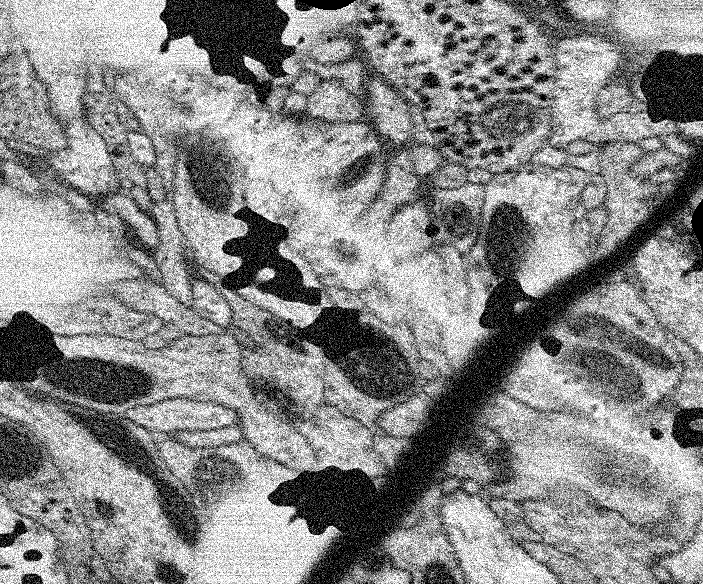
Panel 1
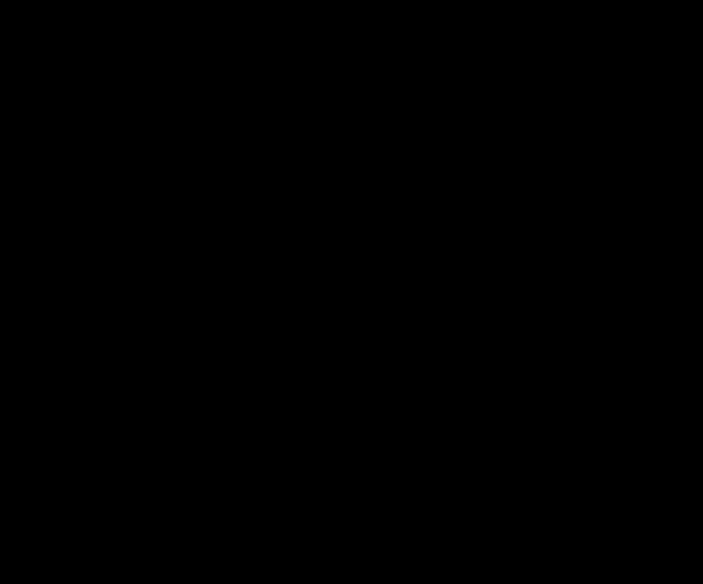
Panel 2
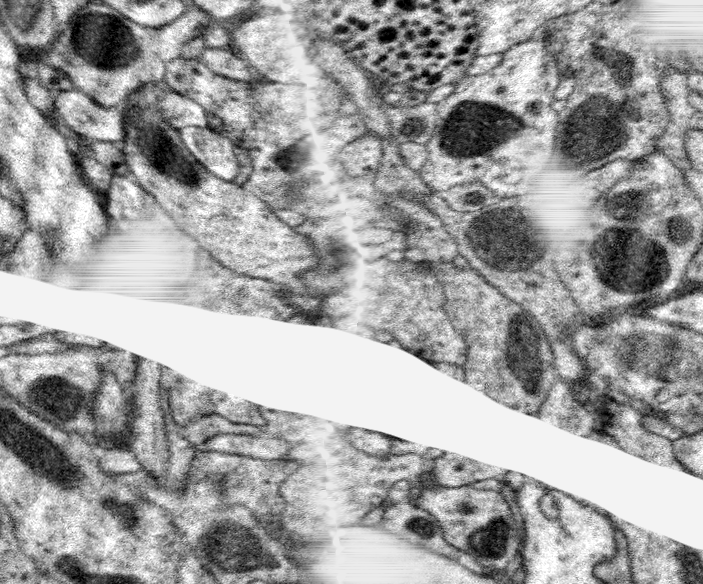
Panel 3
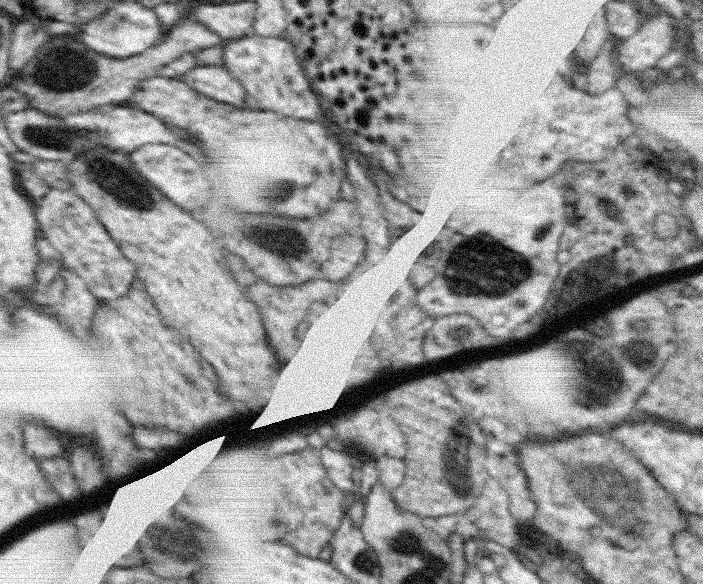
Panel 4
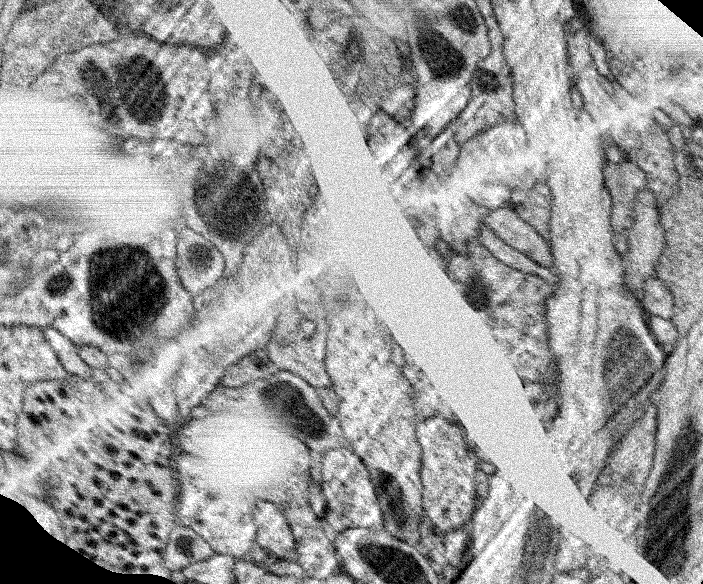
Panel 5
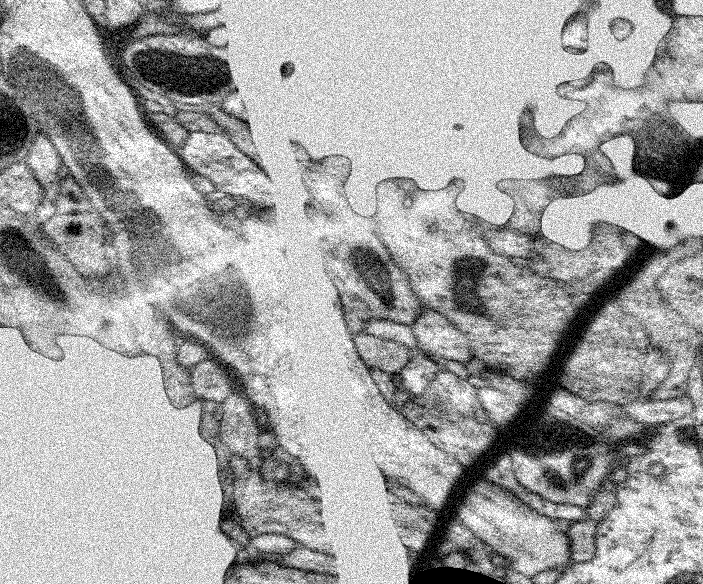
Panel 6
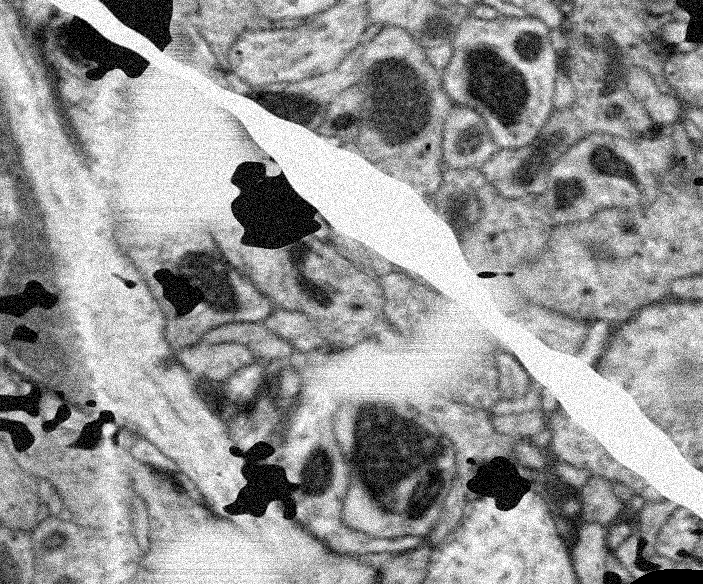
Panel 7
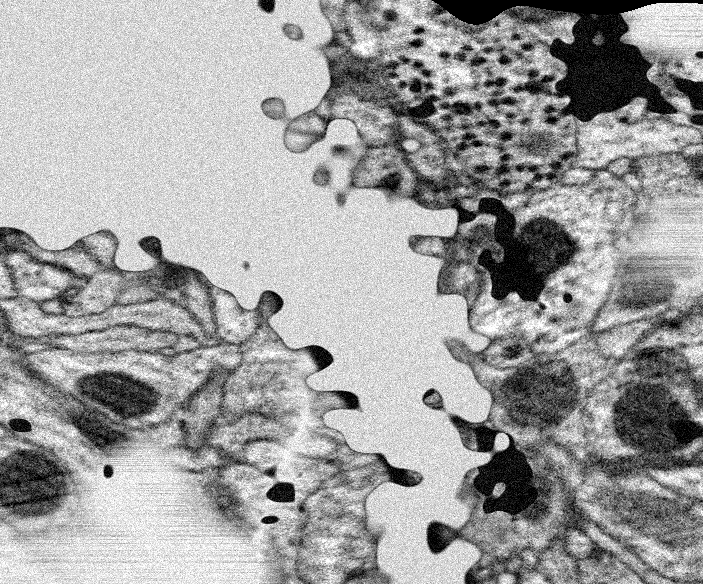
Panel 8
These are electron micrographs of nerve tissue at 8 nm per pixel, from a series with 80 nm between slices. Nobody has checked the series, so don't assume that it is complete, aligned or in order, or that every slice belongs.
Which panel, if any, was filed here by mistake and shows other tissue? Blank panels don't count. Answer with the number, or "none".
none

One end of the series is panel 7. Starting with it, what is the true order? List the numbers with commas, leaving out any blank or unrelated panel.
7, 6, 5, 4, 3, 8, 1

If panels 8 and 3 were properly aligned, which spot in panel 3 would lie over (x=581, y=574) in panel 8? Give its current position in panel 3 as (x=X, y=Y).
(x=590, y=420)

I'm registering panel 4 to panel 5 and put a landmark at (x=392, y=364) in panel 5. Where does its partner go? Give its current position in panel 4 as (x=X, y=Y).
(x=187, y=333)

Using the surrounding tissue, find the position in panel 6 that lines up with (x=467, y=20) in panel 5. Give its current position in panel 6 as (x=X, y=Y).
(x=571, y=488)

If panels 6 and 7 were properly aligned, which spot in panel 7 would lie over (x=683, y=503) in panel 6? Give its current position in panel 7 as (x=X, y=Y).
(x=524, y=531)

